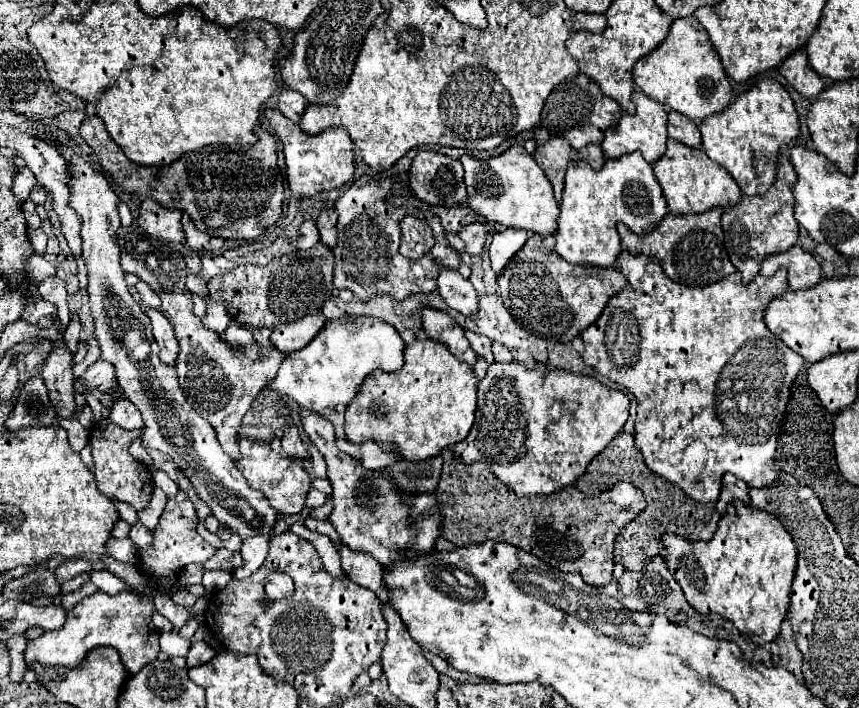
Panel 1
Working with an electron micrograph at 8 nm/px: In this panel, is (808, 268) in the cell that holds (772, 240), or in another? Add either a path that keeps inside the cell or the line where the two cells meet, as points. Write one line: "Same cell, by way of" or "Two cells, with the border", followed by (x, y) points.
Two cells, with the border (759, 273), (762, 261), (768, 255), (788, 251), (788, 249), (799, 243)

